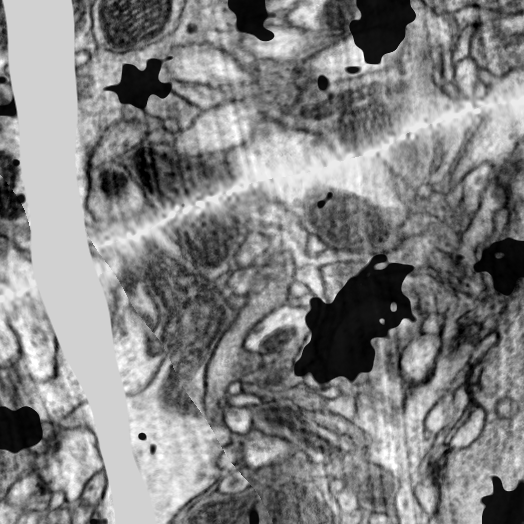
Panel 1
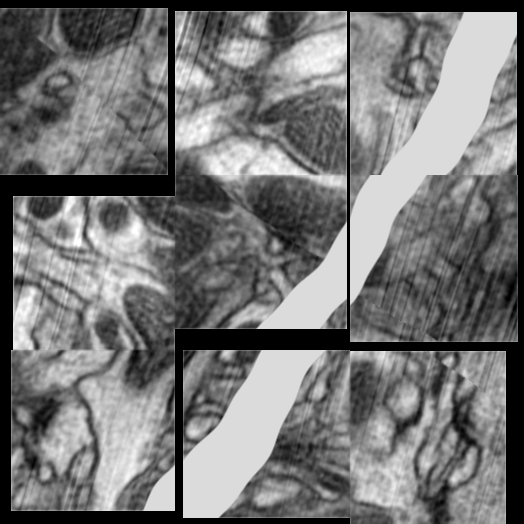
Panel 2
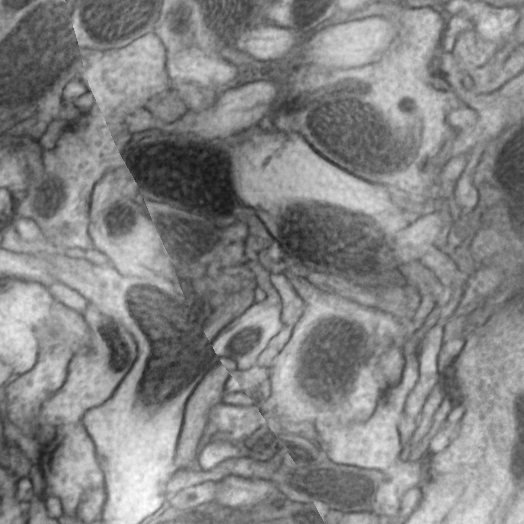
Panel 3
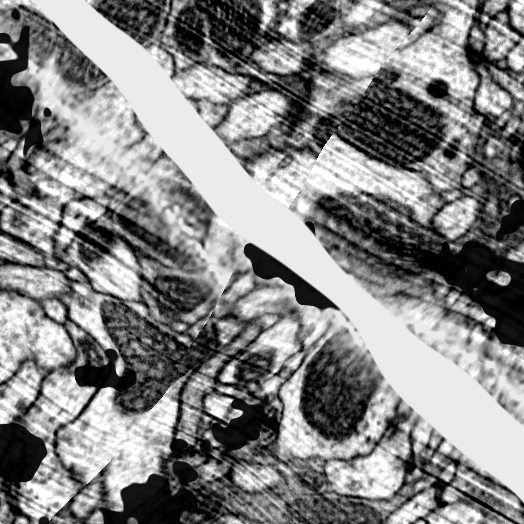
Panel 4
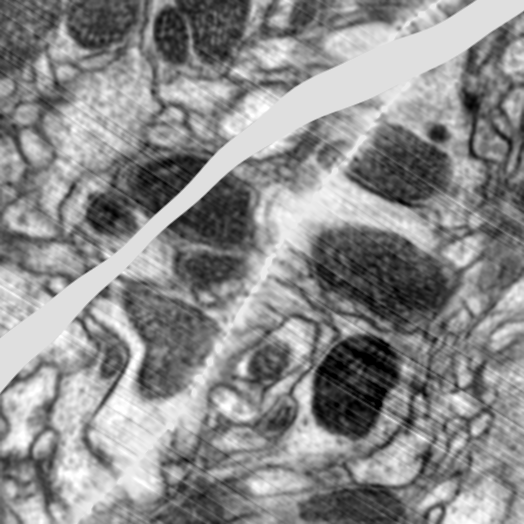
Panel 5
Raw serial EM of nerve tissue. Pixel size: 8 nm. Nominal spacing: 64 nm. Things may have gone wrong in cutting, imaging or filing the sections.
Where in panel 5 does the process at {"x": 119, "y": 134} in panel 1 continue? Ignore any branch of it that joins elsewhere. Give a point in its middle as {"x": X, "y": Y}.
{"x": 74, "y": 212}

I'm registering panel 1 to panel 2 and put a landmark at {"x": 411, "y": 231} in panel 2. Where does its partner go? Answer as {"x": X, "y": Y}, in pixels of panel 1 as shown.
{"x": 434, "y": 219}

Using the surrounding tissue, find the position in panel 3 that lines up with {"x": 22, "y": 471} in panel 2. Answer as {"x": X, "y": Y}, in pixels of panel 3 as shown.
{"x": 30, "y": 506}

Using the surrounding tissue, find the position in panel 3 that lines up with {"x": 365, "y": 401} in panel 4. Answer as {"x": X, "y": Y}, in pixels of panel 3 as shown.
{"x": 355, "y": 375}

